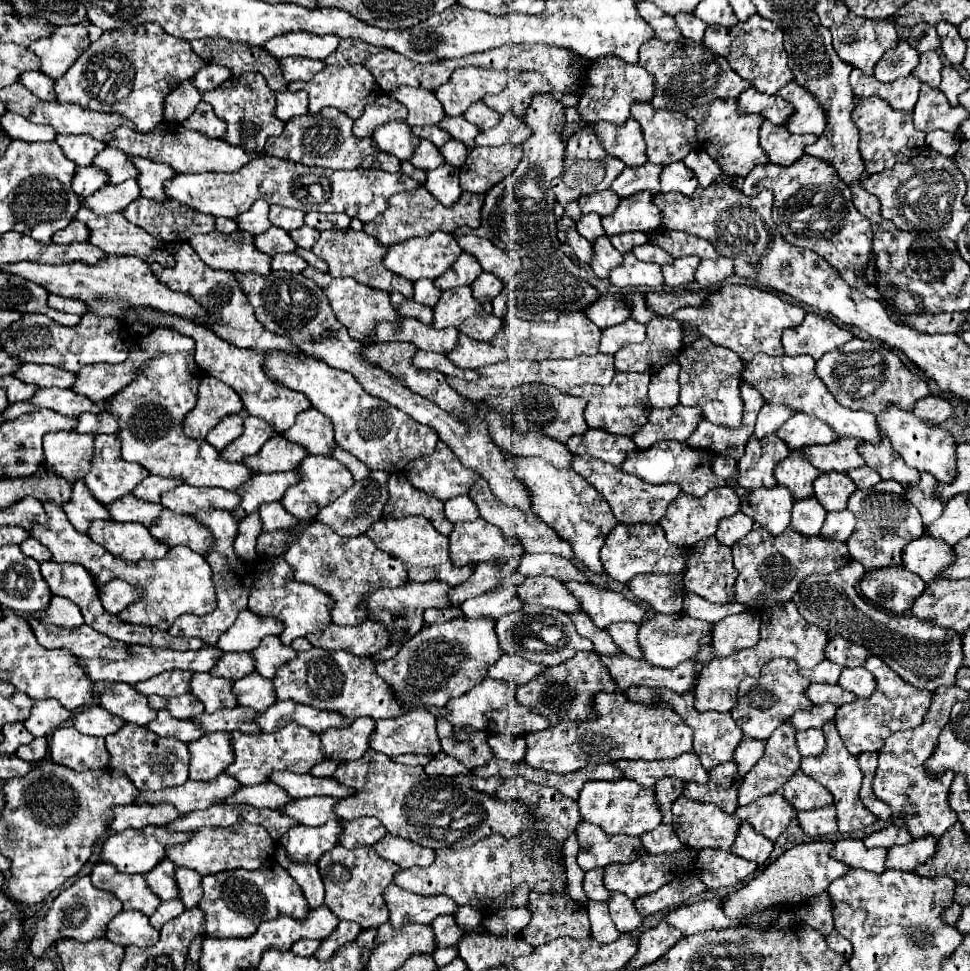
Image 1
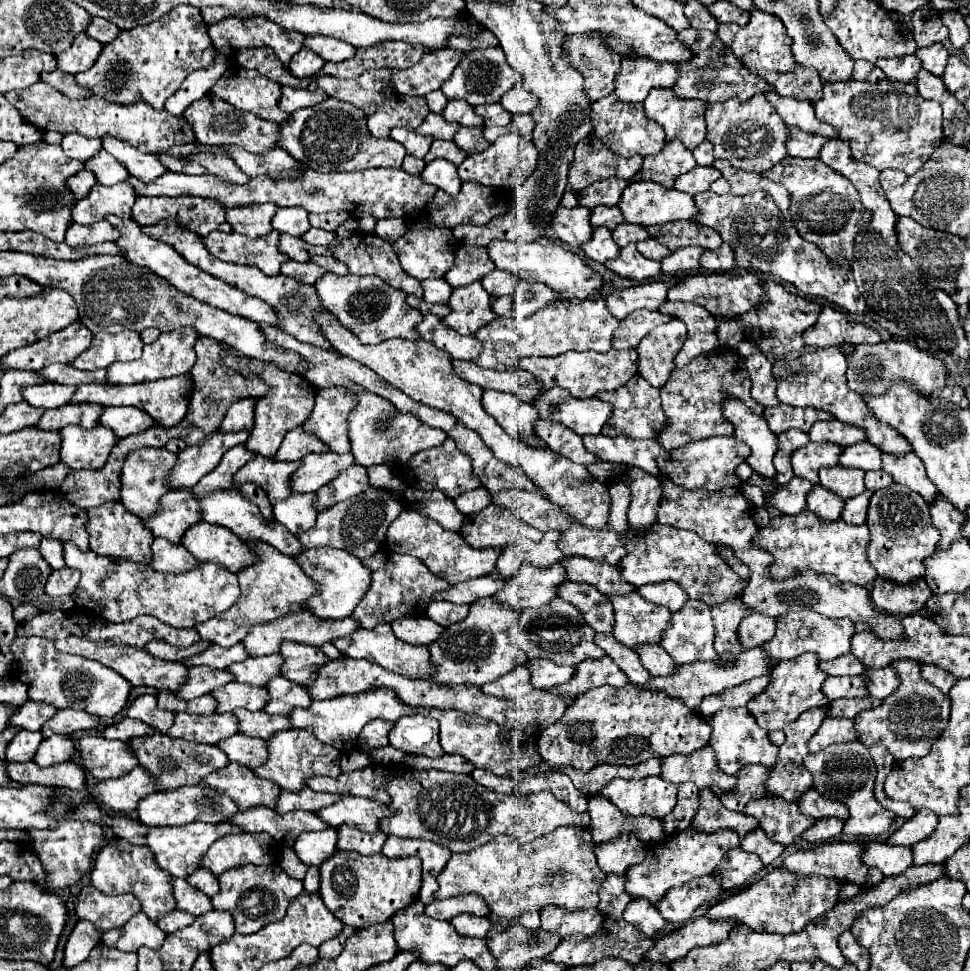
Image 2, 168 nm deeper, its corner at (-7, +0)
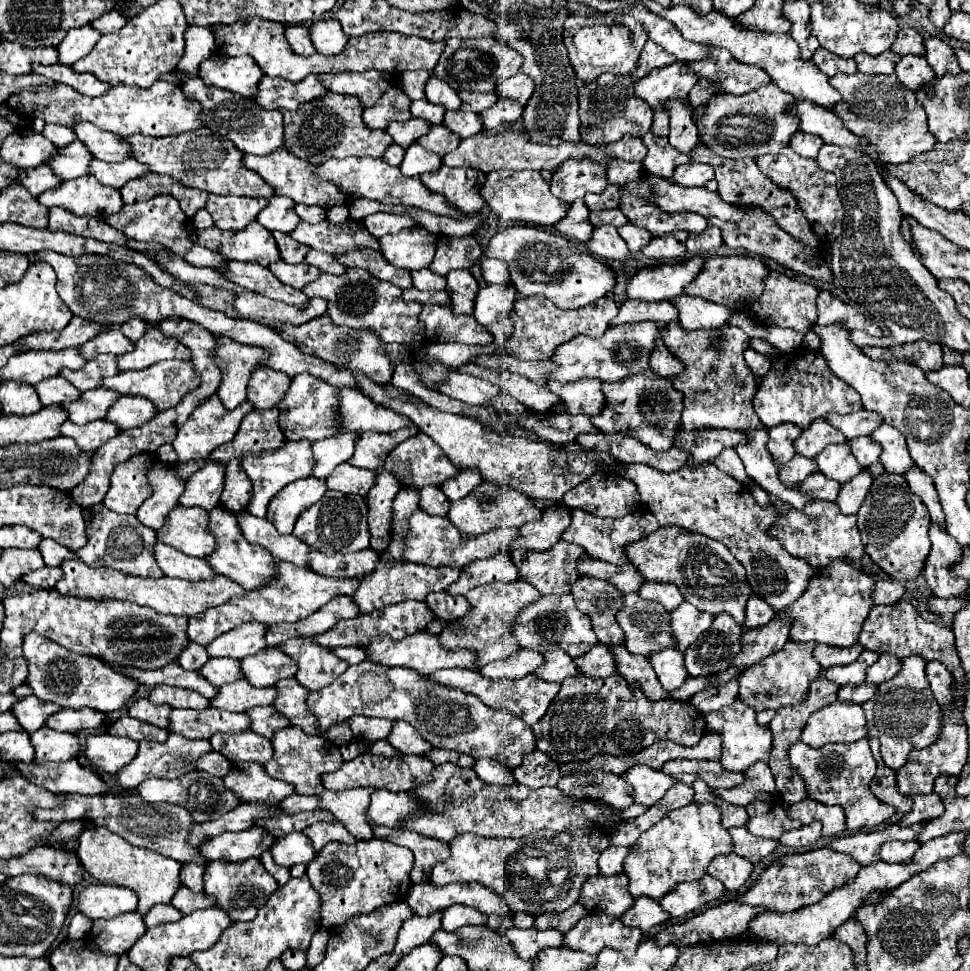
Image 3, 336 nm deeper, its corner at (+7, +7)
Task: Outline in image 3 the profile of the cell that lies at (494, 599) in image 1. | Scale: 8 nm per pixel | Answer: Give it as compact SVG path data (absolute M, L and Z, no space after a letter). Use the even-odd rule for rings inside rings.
M560 540L546 552L516 550L512 552L512 560L520 580L530 582L542 596L550 596L570 592L568 584L580 578L576 576L576 560L584 554L580 546Z

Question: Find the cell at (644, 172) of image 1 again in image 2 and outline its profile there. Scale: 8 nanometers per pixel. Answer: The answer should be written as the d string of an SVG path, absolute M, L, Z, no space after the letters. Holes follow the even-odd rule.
M678 139L664 145L664 149L658 155L648 155L644 159L644 167L640 173L634 175L634 179L646 179L656 181L664 187L674 187L674 181L678 175L688 173L696 167L696 159L692 157L692 151L686 151Z

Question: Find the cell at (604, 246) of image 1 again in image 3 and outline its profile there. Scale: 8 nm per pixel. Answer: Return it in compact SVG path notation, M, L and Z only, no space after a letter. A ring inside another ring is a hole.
M582 200L572 202L568 216L564 220L560 220L560 224L556 224L556 232L586 244L592 238L592 232L594 232L594 226L590 224L588 216L590 216L590 212L588 212L588 208L584 208Z

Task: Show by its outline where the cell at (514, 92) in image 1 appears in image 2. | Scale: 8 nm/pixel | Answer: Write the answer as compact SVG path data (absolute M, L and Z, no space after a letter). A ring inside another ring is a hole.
M522 85L508 91L500 101L510 113L530 113L538 105L538 97L526 91Z

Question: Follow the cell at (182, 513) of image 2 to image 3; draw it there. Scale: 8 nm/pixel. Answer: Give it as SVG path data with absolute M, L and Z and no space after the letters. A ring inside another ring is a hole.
M174 506L164 526L156 530L156 540L164 542L188 556L204 558L212 552L212 536L206 532L208 512L198 506Z

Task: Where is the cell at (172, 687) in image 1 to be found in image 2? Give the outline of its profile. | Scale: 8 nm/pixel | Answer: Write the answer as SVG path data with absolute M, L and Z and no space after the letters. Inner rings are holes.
M190 667L190 677L176 691L180 699L194 699L206 693L214 693L218 687L234 681L228 669L210 669L210 667Z

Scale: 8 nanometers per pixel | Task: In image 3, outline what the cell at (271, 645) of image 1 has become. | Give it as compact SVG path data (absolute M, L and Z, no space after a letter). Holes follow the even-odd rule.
M304 636L288 638L280 650L298 664L294 678L310 692L324 688L324 684L330 684L348 668L348 664L336 658L328 648L320 648L320 644L314 644Z

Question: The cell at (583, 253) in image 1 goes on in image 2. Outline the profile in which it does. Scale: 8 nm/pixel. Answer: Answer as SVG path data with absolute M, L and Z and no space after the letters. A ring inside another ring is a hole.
M558 205L558 211L554 211L554 215L550 217L548 227L562 243L570 247L580 247L582 243L590 241L590 209L580 205L572 209Z

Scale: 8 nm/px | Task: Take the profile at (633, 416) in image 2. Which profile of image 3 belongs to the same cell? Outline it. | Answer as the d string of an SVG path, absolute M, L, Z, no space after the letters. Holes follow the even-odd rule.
M642 370L622 380L602 384L602 394L606 406L596 418L592 418L592 424L600 432L622 432L654 450L672 448L672 440L678 434L676 424L680 424L682 396L672 388L672 384L668 384L668 378L652 376L652 372Z

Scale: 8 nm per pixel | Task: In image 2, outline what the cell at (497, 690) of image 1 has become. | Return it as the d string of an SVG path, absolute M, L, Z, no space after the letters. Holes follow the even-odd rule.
M518 665L506 675L494 679L492 683L486 683L482 691L486 695L496 695L500 699L516 699L526 693L530 693L534 687L530 683L530 669L526 665Z

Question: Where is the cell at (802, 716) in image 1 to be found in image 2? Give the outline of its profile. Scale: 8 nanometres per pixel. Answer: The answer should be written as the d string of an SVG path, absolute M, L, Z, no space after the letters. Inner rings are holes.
M864 697L864 699L836 699L832 701L832 709L828 713L828 717L846 717L846 719L854 719L858 713L870 709L870 707L878 707L878 703L882 703L882 699L874 699L874 697Z

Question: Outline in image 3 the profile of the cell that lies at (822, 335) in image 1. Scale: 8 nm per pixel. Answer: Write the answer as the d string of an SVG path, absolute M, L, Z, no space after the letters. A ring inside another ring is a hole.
M820 292L816 304L818 304L818 320L816 320L818 326L838 324L840 328L846 330L864 330L870 336L882 336L882 330L874 322L870 322L866 316L852 312L848 304L844 304L830 292Z

